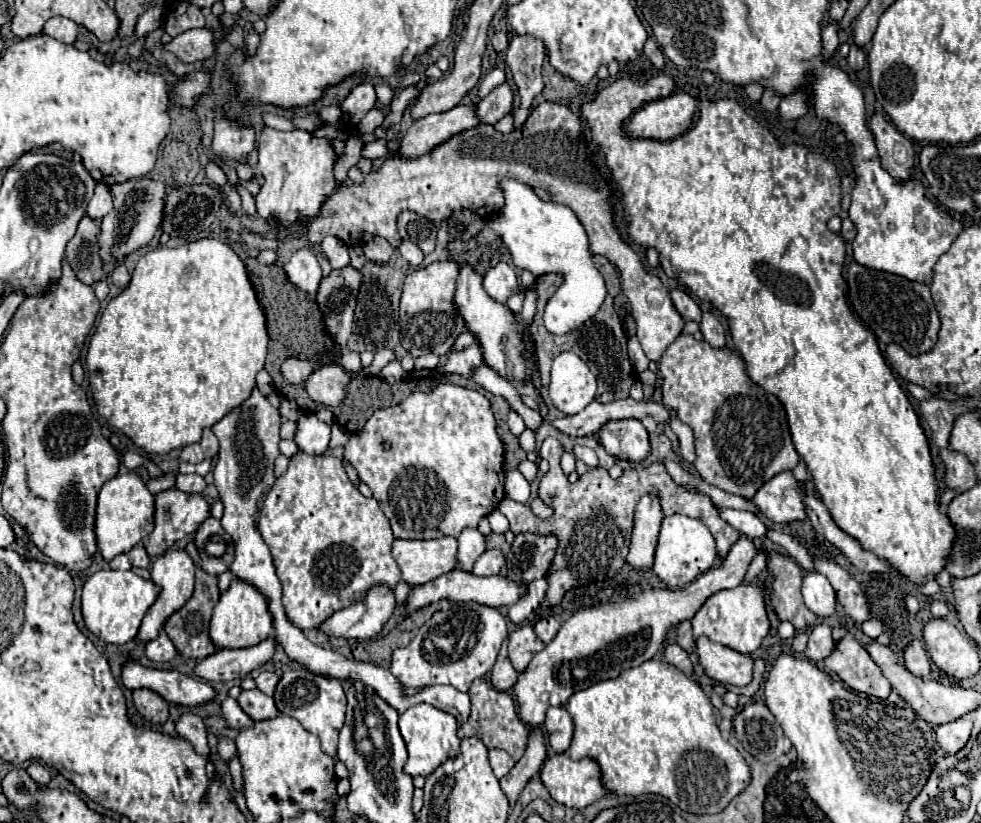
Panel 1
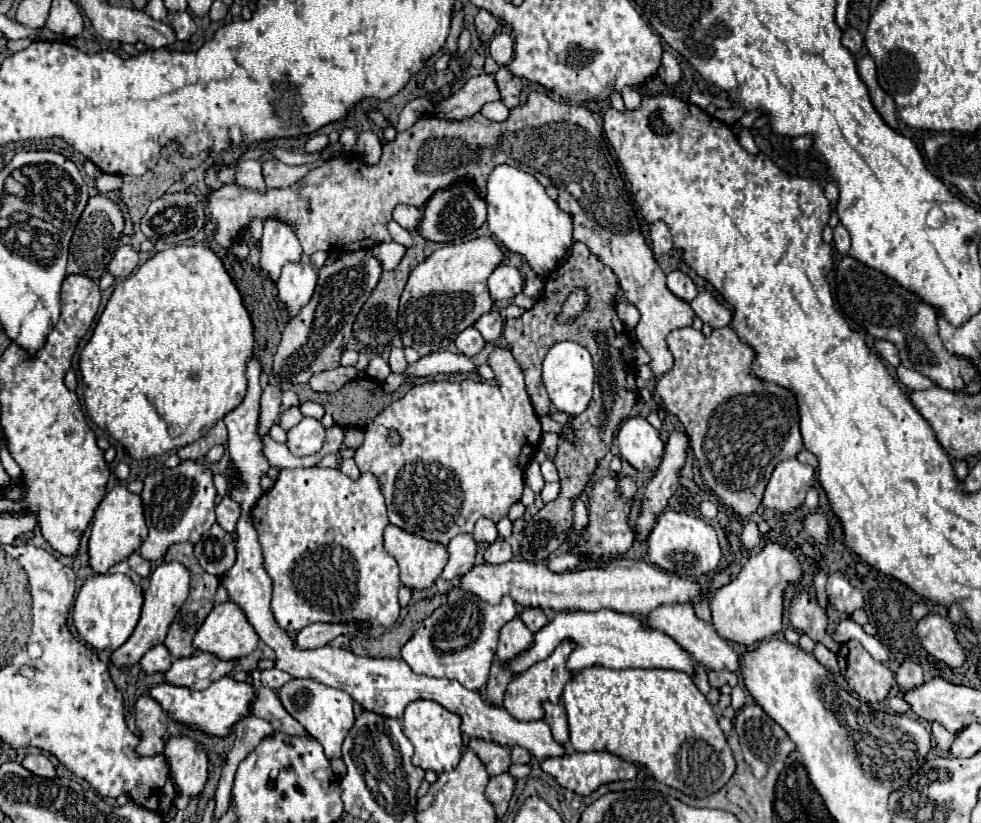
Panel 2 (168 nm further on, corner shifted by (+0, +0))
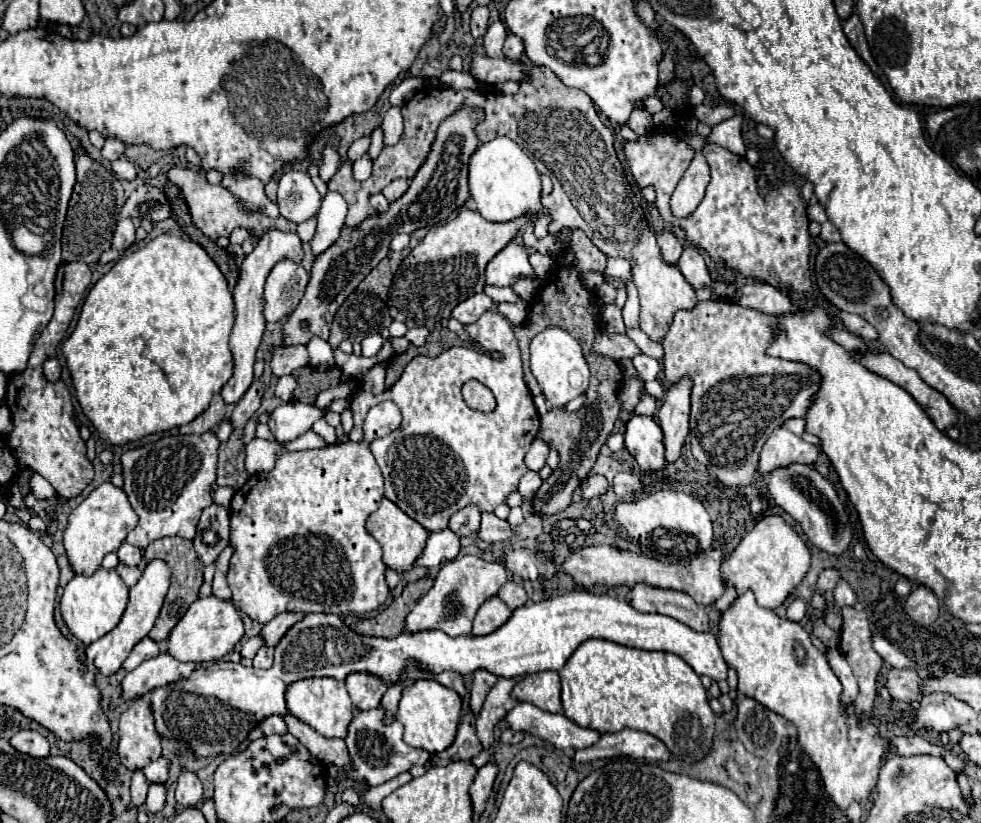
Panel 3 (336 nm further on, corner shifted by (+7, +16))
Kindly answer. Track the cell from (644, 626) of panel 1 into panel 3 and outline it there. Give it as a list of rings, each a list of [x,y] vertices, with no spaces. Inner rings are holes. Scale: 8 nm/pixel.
[[[499,678],[499,682],[489,690],[475,722],[475,732],[483,748],[489,748],[495,740],[491,738],[491,728],[495,728],[509,714],[509,710],[515,708],[517,700],[511,698],[511,690],[517,684],[517,680],[521,678]]]

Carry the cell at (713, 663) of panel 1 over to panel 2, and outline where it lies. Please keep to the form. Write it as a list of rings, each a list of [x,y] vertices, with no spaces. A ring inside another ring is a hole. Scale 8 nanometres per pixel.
[[[664,604],[656,610],[652,610],[648,614],[648,624],[668,636],[672,636],[676,640],[676,644],[680,644],[680,648],[684,648],[696,662],[700,662],[702,666],[706,666],[708,670],[730,670],[730,672],[738,672],[740,668],[740,656],[732,650],[732,646],[722,640],[714,628],[696,618],[694,610],[692,610],[692,604]]]

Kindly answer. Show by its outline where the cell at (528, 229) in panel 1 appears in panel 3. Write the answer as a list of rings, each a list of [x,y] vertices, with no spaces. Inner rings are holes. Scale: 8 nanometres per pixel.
[[[497,136],[485,144],[479,144],[469,158],[469,192],[477,202],[477,212],[491,222],[507,222],[521,214],[535,220],[535,236],[547,234],[549,214],[541,210],[541,178],[531,158],[509,136]]]

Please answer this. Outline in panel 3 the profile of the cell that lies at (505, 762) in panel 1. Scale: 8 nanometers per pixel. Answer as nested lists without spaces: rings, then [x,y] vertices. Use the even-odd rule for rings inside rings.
[[[461,722],[459,724],[459,730],[457,730],[457,736],[455,736],[455,742],[443,750],[439,754],[439,758],[449,758],[449,760],[471,760],[473,756],[477,756],[481,752],[481,742],[479,738],[475,736],[475,728],[467,722]]]

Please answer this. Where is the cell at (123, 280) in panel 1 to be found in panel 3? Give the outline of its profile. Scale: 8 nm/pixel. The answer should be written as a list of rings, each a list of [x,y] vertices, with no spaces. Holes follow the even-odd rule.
[[[123,218],[117,222],[115,234],[113,234],[113,248],[127,248],[135,242],[135,226],[129,218]]]

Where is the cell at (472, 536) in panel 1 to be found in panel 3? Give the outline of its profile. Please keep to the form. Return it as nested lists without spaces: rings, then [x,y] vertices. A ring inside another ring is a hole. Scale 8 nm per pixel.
[[[449,528],[429,534],[427,544],[421,552],[421,556],[415,560],[417,566],[441,566],[449,560],[455,560],[459,554],[459,536],[453,534]]]

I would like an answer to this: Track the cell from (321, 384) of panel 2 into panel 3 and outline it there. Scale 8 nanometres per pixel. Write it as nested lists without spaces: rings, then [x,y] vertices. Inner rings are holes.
[[[279,344],[279,346],[271,348],[269,364],[271,364],[273,374],[281,378],[285,374],[291,374],[299,366],[309,364],[309,354],[307,354],[305,346],[285,346],[285,344]]]

